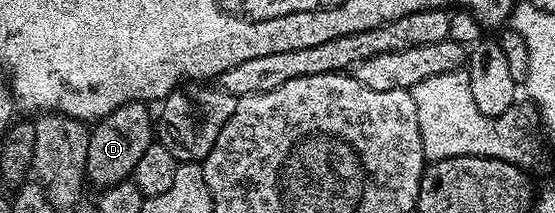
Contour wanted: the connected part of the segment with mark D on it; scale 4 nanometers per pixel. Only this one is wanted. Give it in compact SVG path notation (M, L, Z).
M144 102L128 103L105 119L96 120L90 130L90 145L87 148L85 178L97 189L113 187L116 183L126 182L132 176L135 165L139 165L139 157L155 142L155 119L149 116Z

